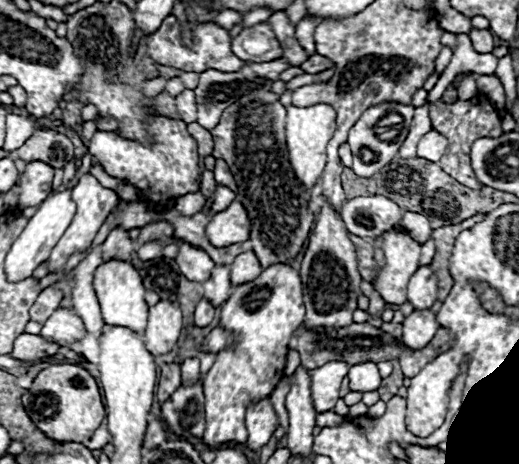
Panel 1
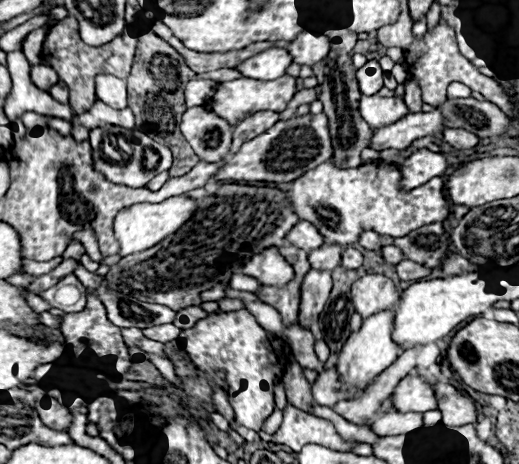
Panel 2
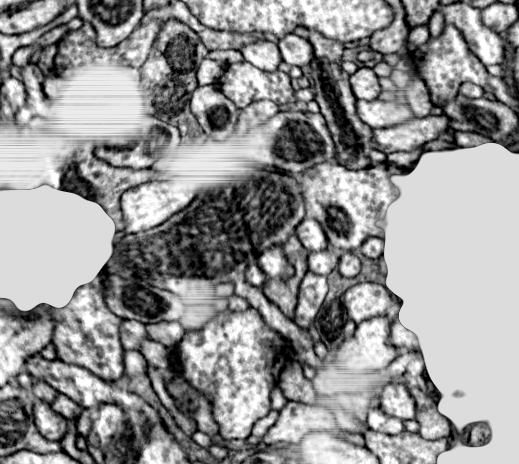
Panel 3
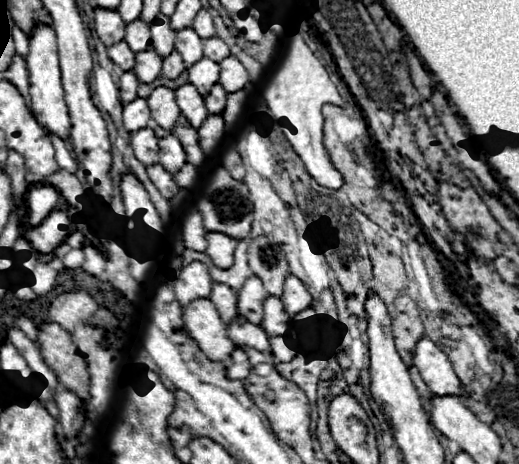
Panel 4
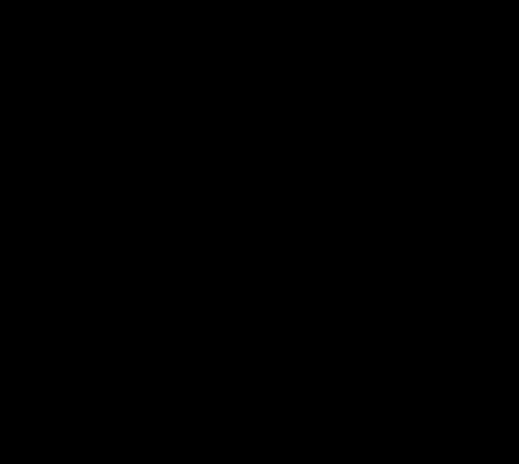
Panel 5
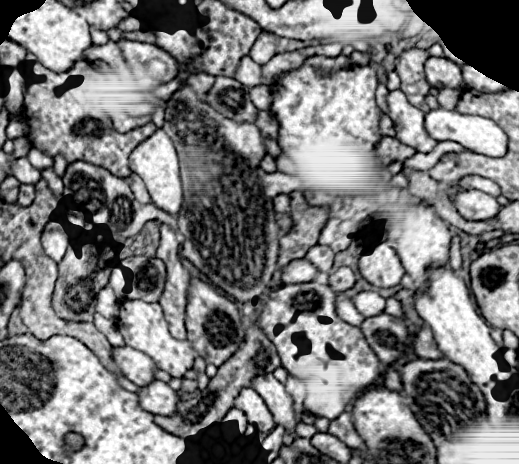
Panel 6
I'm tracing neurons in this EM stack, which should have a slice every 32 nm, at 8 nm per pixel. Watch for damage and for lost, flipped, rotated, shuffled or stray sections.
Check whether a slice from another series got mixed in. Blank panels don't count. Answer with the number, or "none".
4

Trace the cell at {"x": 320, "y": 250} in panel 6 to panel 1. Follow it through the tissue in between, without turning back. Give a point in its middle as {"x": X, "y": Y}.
{"x": 216, "y": 288}

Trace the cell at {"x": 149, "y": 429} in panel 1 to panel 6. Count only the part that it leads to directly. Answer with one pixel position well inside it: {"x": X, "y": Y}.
{"x": 425, "y": 346}

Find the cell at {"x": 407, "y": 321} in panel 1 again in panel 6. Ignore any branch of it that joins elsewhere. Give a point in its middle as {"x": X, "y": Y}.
{"x": 161, "y": 397}

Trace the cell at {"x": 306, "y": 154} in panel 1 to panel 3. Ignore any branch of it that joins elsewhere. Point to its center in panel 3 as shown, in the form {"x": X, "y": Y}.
{"x": 148, "y": 205}

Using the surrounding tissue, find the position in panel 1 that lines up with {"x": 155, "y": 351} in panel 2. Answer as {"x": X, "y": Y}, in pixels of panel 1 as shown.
{"x": 162, "y": 89}

